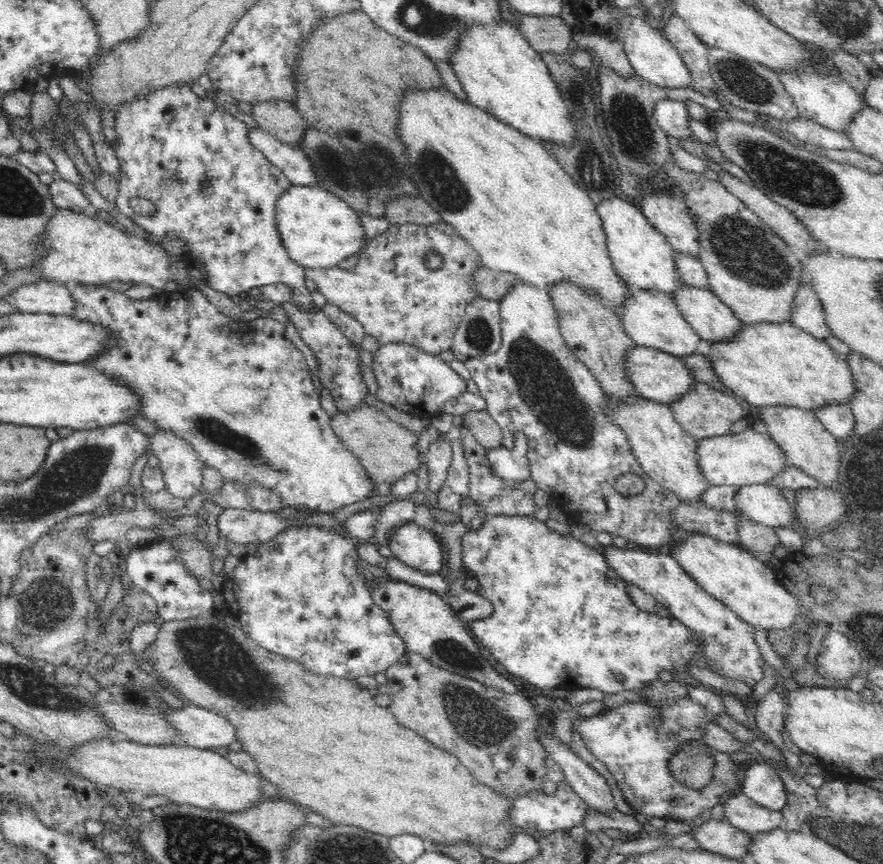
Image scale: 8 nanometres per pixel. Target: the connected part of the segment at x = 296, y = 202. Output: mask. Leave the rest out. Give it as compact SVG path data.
M292 185L276 201L275 223L292 261L304 268L328 268L364 250L366 236L357 211L326 190Z

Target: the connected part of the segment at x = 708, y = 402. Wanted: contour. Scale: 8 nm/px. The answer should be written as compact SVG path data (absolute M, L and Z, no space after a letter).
M697 382L686 392L680 395L675 401L668 404L674 413L678 424L696 439L705 439L716 435L730 434L732 424L740 418L745 417L745 404L731 392L725 393L711 388L704 382Z

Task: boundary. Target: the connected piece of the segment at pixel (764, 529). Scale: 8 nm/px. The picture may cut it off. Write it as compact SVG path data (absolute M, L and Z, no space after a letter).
M748 519L737 522L738 544L752 554L773 554L774 547L781 544L771 526L758 524Z

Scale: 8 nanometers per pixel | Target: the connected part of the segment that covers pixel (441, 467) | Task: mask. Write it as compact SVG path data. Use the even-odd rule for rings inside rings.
M439 440L430 443L426 456L423 457L427 464L427 474L429 478L429 487L427 494L430 497L436 497L440 494L442 486L448 476L448 468L450 468L453 452L451 442Z

